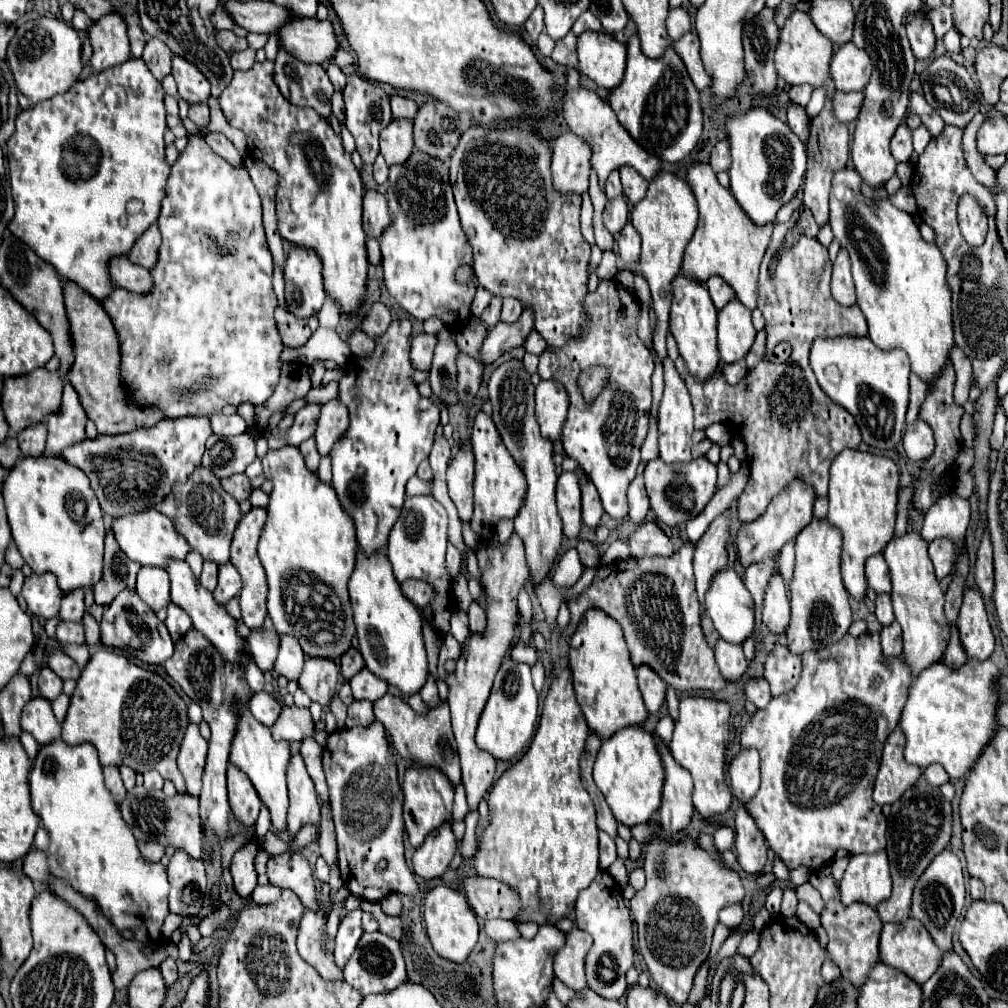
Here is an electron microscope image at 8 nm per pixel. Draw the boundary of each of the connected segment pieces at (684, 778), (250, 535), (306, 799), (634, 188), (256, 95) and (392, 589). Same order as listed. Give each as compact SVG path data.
M656 738L658 750L664 760L666 768L666 782L662 792L662 806L660 806L660 822L662 830L668 834L678 834L688 828L694 816L694 804L692 804L692 780L686 770L676 764L672 754L662 746L662 742Z
M252 508L248 514L242 516L242 520L234 532L234 540L232 540L230 562L234 564L234 568L240 572L242 580L244 580L244 588L240 592L240 608L242 608L242 622L248 628L260 626L266 618L266 576L262 572L262 564L260 564L258 552L256 552L264 522L266 522L266 510L264 508Z
M292 754L288 770L288 794L290 794L290 808L288 808L288 832L290 838L296 836L296 832L304 824L318 824L320 820L320 800L314 788L312 778L306 772L304 760L298 754Z
M622 166L620 176L622 176L622 186L624 186L624 194L626 194L628 202L636 204L646 194L648 182L630 166Z
M270 60L256 62L246 72L234 72L232 82L220 94L220 106L232 128L240 128L248 140L248 154L278 174L276 188L276 220L278 232L294 246L310 248L322 260L322 278L326 296L330 296L342 314L356 314L366 300L366 234L362 230L362 196L364 186L360 172L352 164L350 152L342 146L340 136L312 108L300 110L282 96L274 82L274 64Z
M358 552L348 590L354 608L360 654L366 662L366 668L386 684L394 686L402 696L418 694L428 678L428 662L422 640L422 616L420 610L414 608L406 596L402 596L400 584L390 572L386 554L376 552L374 556L362 556Z

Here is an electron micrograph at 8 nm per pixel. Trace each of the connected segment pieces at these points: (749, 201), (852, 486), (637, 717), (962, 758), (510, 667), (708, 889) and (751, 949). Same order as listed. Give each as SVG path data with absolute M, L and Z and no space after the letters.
M752 108L726 122L728 140L732 142L730 192L756 226L766 226L776 220L778 210L788 204L806 174L806 152L788 124L768 108Z
M842 450L830 468L830 510L828 522L842 530L844 552L842 552L842 578L850 596L858 602L866 598L866 574L864 566L872 554L878 554L894 538L896 504L898 504L900 472L898 466L886 456L874 456L860 450Z
M596 608L582 616L578 630L570 640L570 666L576 700L588 720L590 730L596 736L604 740L620 728L646 722L648 710L636 684L636 668L630 664L630 654L622 630L610 616L598 612Z
M968 660L960 668L946 668L942 664L926 668L912 684L900 716L900 726L906 732L906 762L922 770L930 764L942 764L950 778L964 778L998 726L998 678L998 668L990 660L982 664Z
M504 658L496 674L490 698L482 710L482 716L476 728L478 748L490 752L496 760L514 758L518 752L524 750L528 740L534 736L536 718L538 718L538 694L532 686L530 666Z
M654 838L650 844L646 844L646 856L644 856L644 872L646 872L646 884L640 892L634 894L630 900L630 908L638 926L638 944L640 952L644 956L644 962L648 966L648 972L658 988L672 998L678 1004L684 1004L692 986L692 978L698 970L698 966L704 962L704 958L710 952L712 944L712 930L718 922L718 912L726 904L736 904L744 898L744 886L736 872L730 872L730 868L720 866L718 860L714 860L706 850L700 850L694 842L680 842L680 844L668 844L660 838Z
M755 929L748 932L744 936L744 938L738 948L737 953L746 958L750 958L750 956L752 956L752 954L754 954L754 952L756 952L756 950L758 949L759 938L760 938L759 932L756 931Z

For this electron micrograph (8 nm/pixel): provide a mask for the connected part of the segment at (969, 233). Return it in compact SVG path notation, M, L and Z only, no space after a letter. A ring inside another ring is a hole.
M964 194L960 198L960 202L958 202L958 222L960 222L962 236L970 246L982 246L984 244L988 220L986 220L986 212L982 210L980 204L976 204L974 196Z

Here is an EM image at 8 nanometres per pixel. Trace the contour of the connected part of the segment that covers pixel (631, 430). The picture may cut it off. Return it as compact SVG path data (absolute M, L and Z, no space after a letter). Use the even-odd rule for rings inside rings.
M602 280L598 290L584 296L584 310L590 310L590 328L582 334L582 338L570 340L566 342L566 346L562 348L546 348L540 354L540 362L538 362L538 374L542 380L556 380L560 382L566 392L568 392L568 418L564 422L562 428L562 446L566 456L576 458L582 466L582 470L588 474L588 478L594 482L604 512L608 516L612 516L614 520L622 520L628 516L628 484L632 482L632 478L636 476L636 468L640 462L640 446L646 438L646 430L648 430L648 416L650 416L650 406L652 406L652 372L654 372L654 358L648 352L648 348L644 346L644 342L638 338L636 332L636 322L638 322L638 302L636 298L616 280ZM594 364L602 364L610 370L612 378L610 378L610 388L606 392L602 392L602 396L592 404L592 408L586 408L586 404L582 404L582 396L578 396L578 384L576 378L580 374L580 370L584 370L586 366L594 366Z

